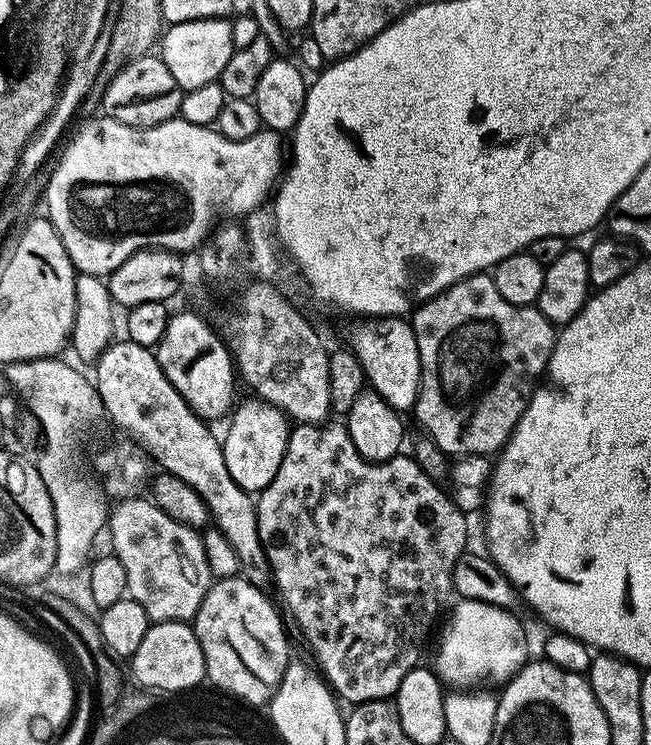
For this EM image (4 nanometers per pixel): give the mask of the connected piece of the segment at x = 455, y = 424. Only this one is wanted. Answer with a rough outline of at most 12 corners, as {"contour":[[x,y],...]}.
{"contour":[[491,275],[420,305],[414,417],[449,458],[499,453],[557,325]]}

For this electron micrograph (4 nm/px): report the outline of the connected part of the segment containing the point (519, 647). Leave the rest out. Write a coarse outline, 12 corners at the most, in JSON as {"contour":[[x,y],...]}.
{"contour":[[463,598],[434,671],[452,686],[529,663],[515,611]]}

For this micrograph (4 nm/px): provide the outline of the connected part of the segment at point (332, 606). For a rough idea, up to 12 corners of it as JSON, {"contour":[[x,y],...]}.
{"contour":[[296,424],[256,500],[349,705],[395,697],[469,517],[411,455]]}

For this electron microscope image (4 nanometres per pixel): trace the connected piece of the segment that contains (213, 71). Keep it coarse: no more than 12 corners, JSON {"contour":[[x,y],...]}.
{"contour":[[232,20],[171,25],[158,55],[185,92],[217,83]]}

